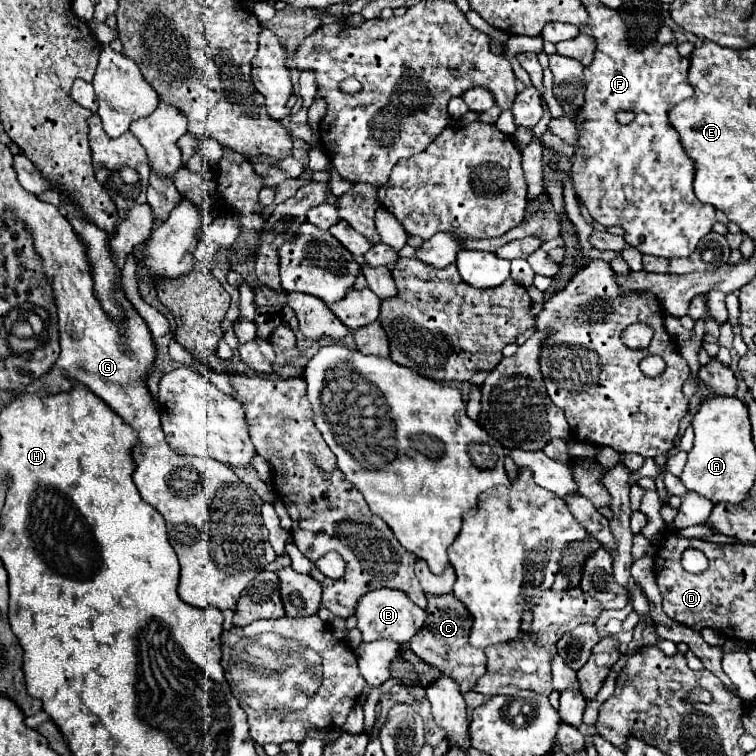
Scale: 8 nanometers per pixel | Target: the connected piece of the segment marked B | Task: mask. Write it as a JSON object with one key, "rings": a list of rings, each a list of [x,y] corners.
{"rings":[[[371,590],[367,594],[363,594],[359,598],[357,604],[357,628],[363,634],[365,642],[373,642],[373,640],[381,640],[381,638],[389,638],[395,642],[409,642],[423,626],[425,622],[425,610],[417,608],[415,604],[411,604],[411,600],[407,598],[407,594],[399,592],[399,590]]]}

